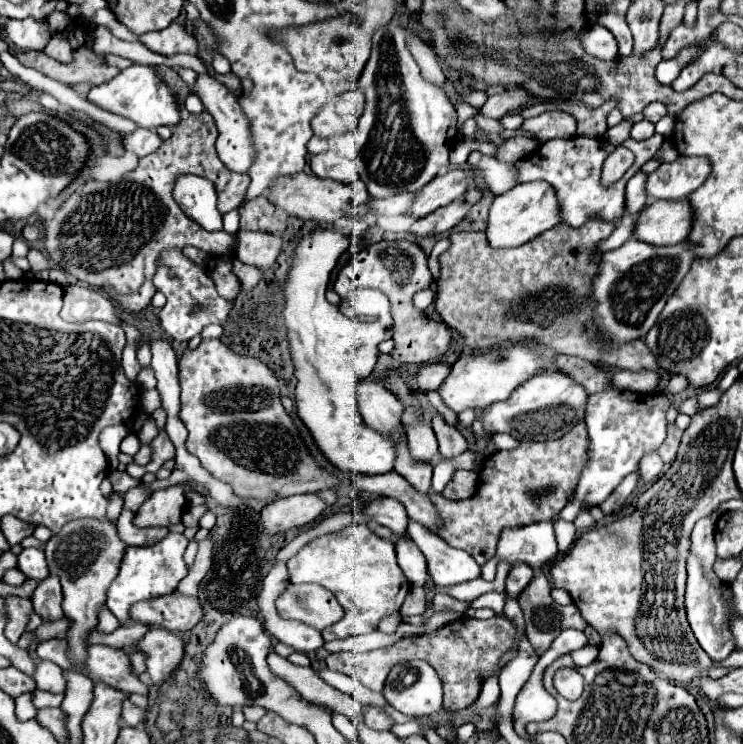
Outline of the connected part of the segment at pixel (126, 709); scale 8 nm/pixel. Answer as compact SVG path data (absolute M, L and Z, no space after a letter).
M124 699L124 707L122 707L122 721L124 721L126 725L134 727L134 725L138 725L140 721L144 721L144 711L138 709L138 707L134 707L128 699Z

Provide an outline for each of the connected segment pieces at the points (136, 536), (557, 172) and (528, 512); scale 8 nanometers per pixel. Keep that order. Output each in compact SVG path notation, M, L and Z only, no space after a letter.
M122 511L118 519L118 535L126 545L152 545L168 533L166 527L136 527L132 519L132 513L128 511Z
M658 133L652 135L646 141L626 139L622 145L626 149L630 149L636 155L636 159L634 159L634 165L626 171L624 179L614 183L610 189L604 189L600 185L600 167L602 167L606 155L614 151L614 145L608 145L606 139L602 139L602 137L594 137L592 139L592 137L576 135L572 139L552 139L552 141L546 141L536 151L536 159L534 159L534 155L530 155L530 157L520 159L516 163L518 179L522 183L524 181L534 181L534 179L548 181L556 189L556 195L560 197L560 207L562 207L562 213L564 213L564 223L568 223L572 227L582 227L592 217L600 219L600 221L616 223L624 215L624 211L626 211L624 187L626 187L628 179L652 157L652 153L656 153L662 147L664 141L666 141L666 137L658 135Z
M584 421L560 439L544 443L520 441L516 449L492 453L484 459L484 469L478 475L480 485L470 499L454 501L430 493L430 501L436 503L434 507L444 521L442 529L432 527L430 531L448 541L448 545L468 551L480 565L484 565L494 557L502 529L524 527L558 513L574 493L586 463L588 429Z

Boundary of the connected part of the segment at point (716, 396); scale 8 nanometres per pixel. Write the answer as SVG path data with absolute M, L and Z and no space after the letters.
M712 387L712 389L702 391L702 393L698 395L698 401L700 401L698 411L700 411L700 409L706 409L706 407L716 405L716 403L720 401L720 397L722 397L722 395L724 395L724 391L722 391L722 389L718 389L718 387Z

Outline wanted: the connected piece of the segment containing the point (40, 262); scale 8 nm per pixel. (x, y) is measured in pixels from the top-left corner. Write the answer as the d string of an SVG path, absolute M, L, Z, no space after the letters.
M30 249L28 261L30 261L30 273L32 275L36 275L38 271L44 271L44 269L50 269L50 259L38 249Z

